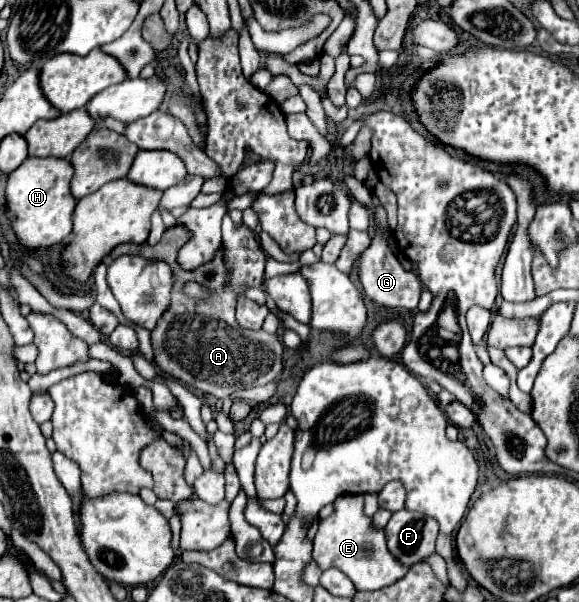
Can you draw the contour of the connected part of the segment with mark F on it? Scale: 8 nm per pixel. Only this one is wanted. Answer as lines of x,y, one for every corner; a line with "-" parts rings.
405,508
392,514
384,528
388,550
402,562
422,562
422,558
434,552
438,536
438,522
424,514
408,512

